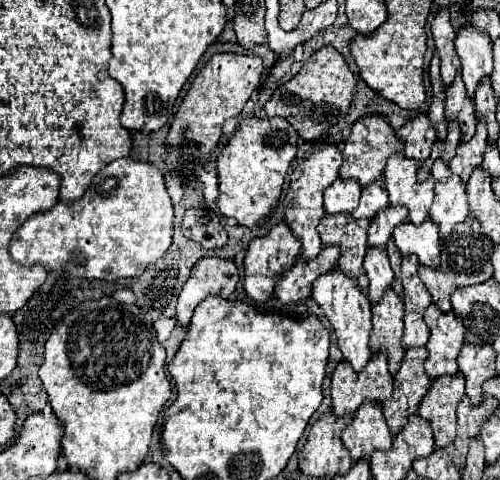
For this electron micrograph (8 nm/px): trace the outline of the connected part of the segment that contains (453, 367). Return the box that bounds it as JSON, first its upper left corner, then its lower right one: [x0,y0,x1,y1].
[425,304,465,378]

